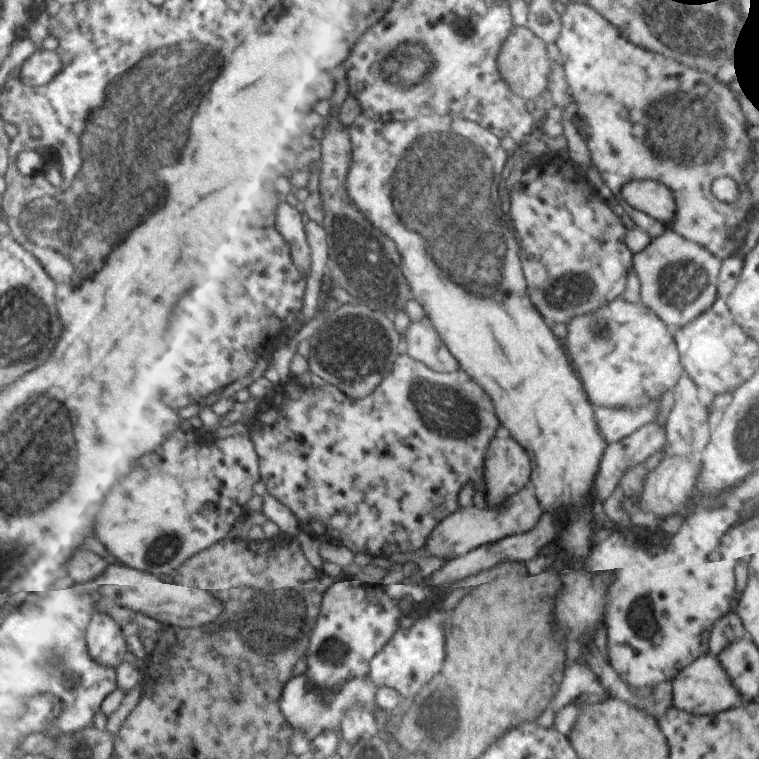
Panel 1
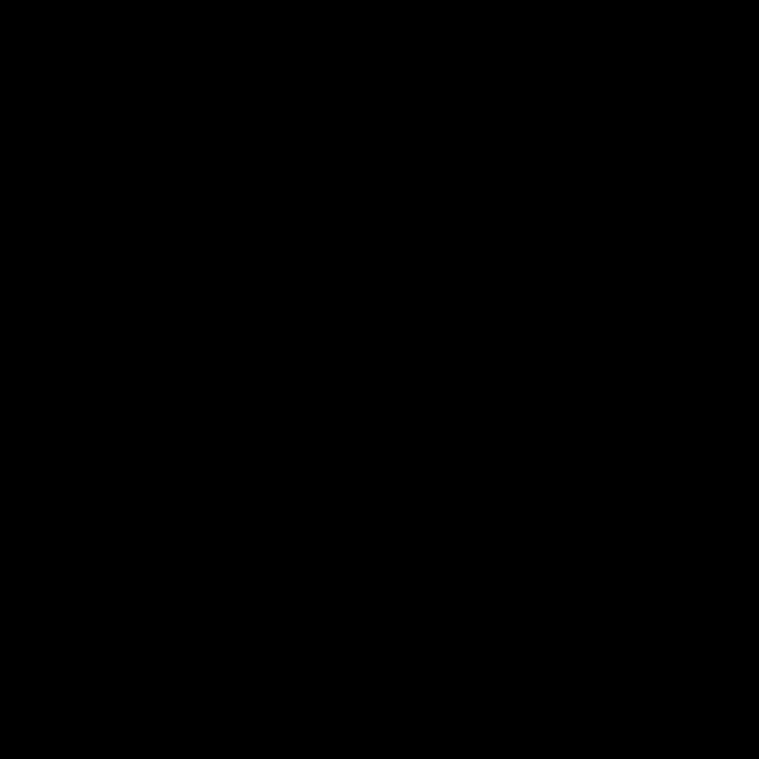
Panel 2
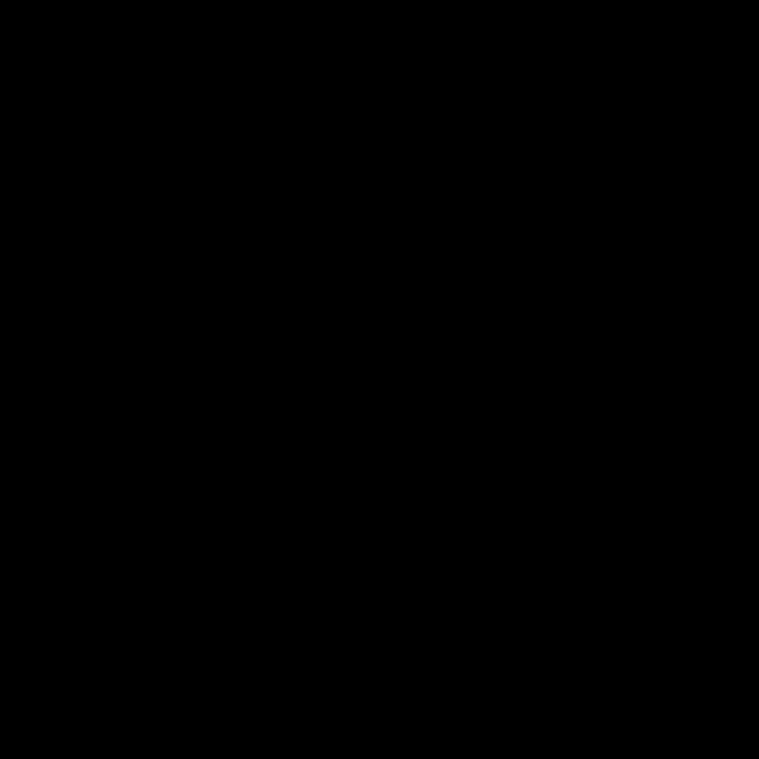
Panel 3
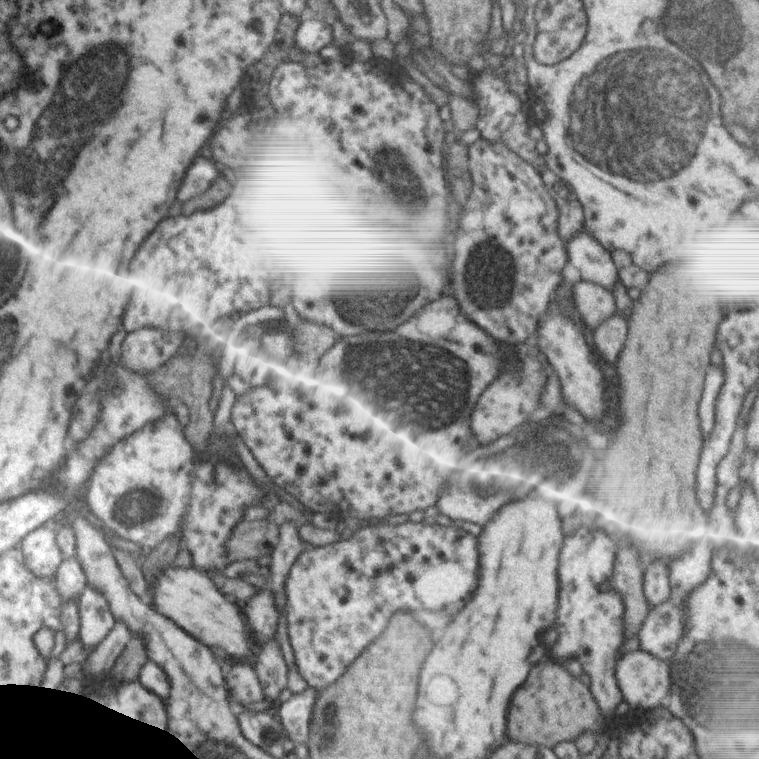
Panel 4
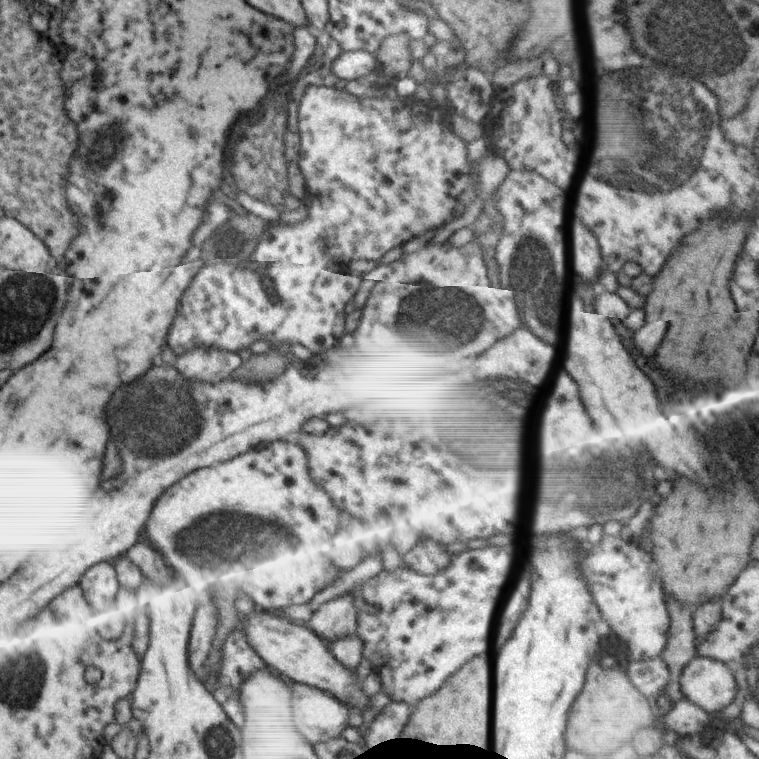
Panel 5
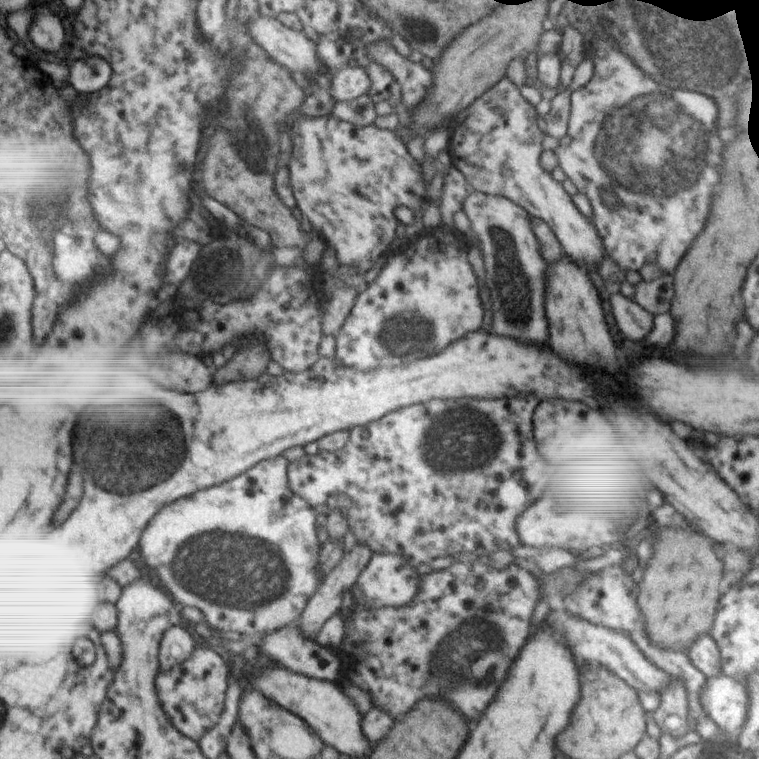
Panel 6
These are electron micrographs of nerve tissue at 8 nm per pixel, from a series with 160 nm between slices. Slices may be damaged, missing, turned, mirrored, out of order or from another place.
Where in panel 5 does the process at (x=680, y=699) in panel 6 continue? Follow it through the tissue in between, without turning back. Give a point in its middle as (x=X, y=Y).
(x=680, y=650)

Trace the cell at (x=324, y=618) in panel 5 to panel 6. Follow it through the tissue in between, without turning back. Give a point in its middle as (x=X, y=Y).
(x=327, y=602)

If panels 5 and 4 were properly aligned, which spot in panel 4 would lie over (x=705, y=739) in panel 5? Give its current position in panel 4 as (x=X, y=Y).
(x=647, y=731)

